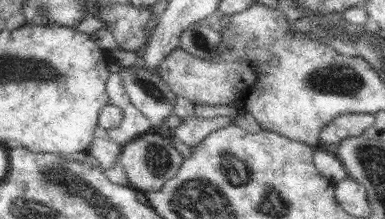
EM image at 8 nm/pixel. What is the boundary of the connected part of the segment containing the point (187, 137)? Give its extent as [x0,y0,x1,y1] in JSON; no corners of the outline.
[172,113,233,148]

